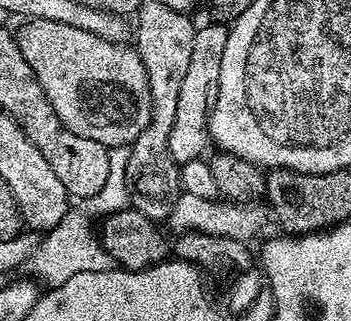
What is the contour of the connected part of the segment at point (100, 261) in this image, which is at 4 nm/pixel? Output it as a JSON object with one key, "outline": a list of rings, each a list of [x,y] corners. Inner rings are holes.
{"outline":[[[129,146],[109,147],[108,180],[100,192],[91,198],[83,198],[60,220],[55,230],[45,231],[44,237],[39,241],[36,252],[32,252],[28,263],[28,270],[39,283],[53,288],[64,284],[64,280],[72,280],[80,272],[104,272],[115,269],[114,257],[105,250],[96,234],[96,220],[107,214],[115,214],[130,206],[130,185],[126,179],[128,168]]]}

